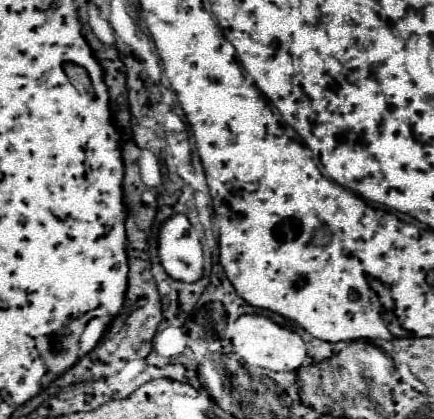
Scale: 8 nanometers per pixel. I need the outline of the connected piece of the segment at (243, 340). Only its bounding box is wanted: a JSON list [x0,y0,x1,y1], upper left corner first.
[231,315,307,371]

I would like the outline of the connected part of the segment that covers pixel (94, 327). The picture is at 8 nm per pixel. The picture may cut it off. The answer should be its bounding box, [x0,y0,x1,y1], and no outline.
[79,317,109,353]

